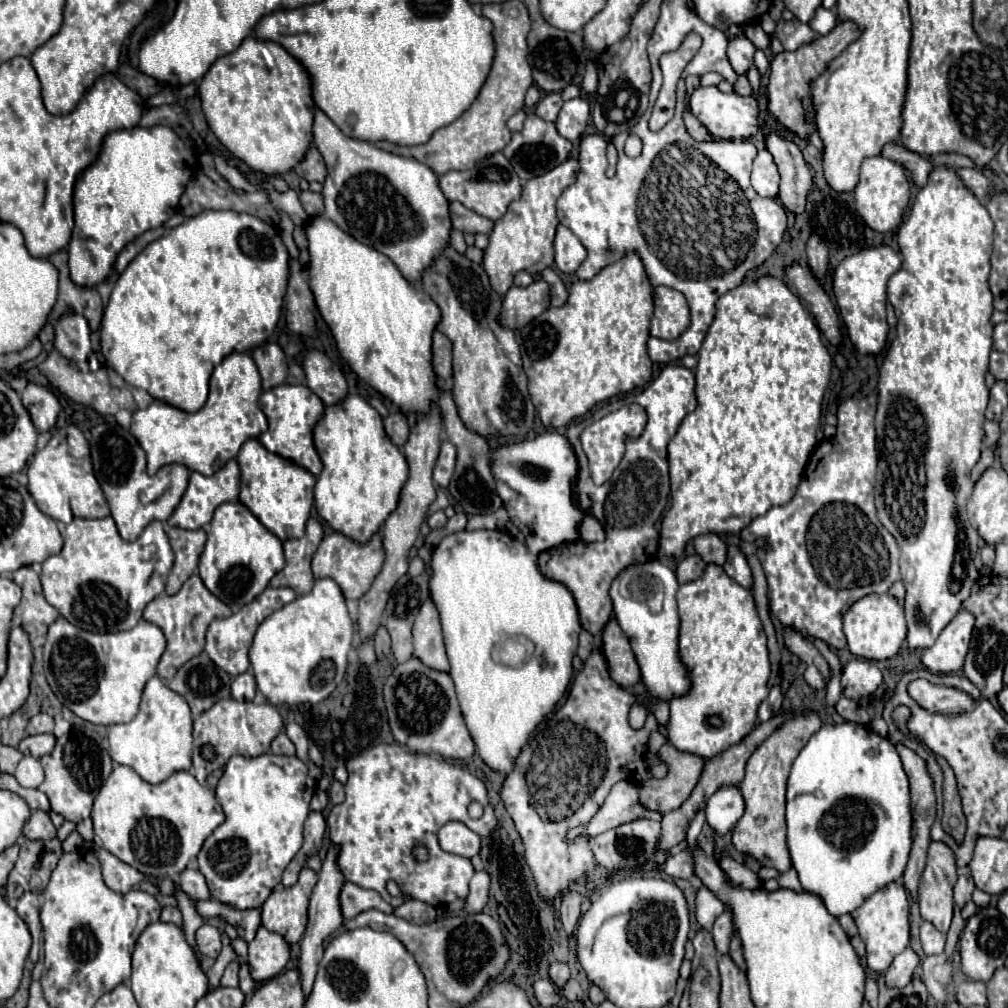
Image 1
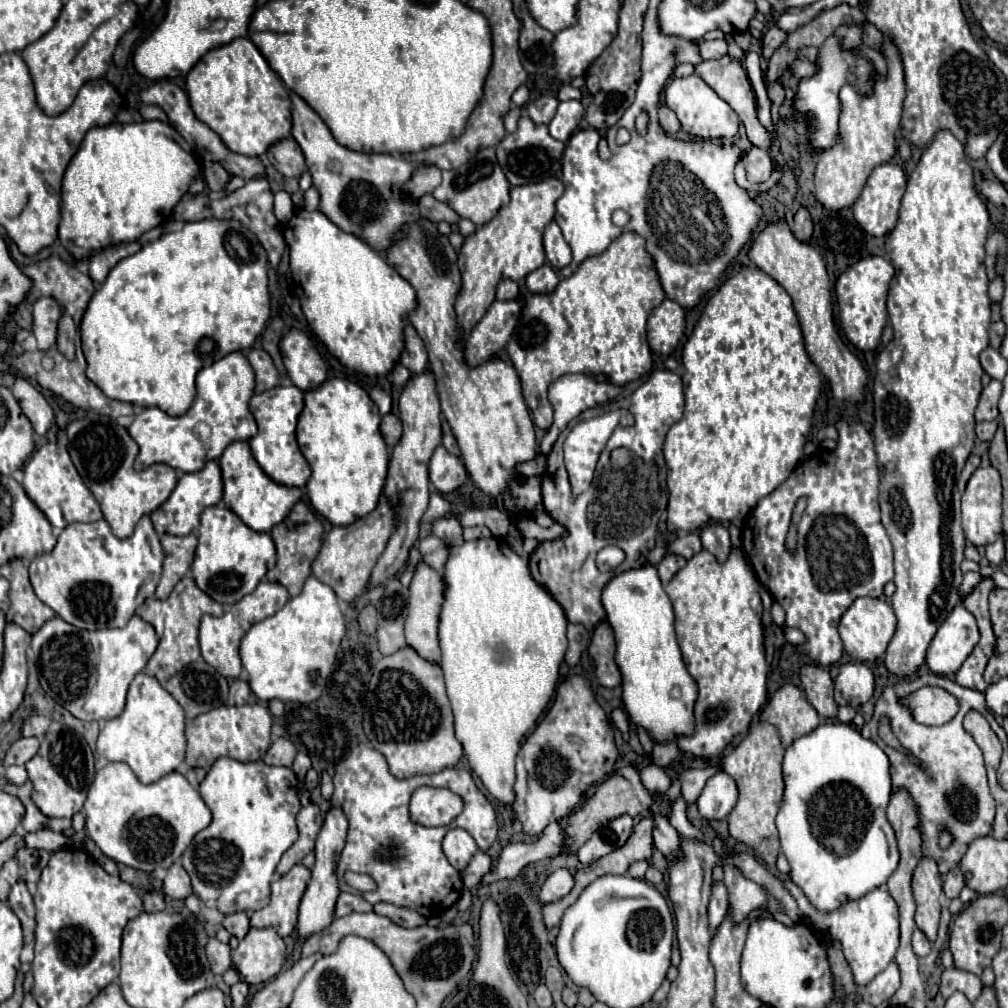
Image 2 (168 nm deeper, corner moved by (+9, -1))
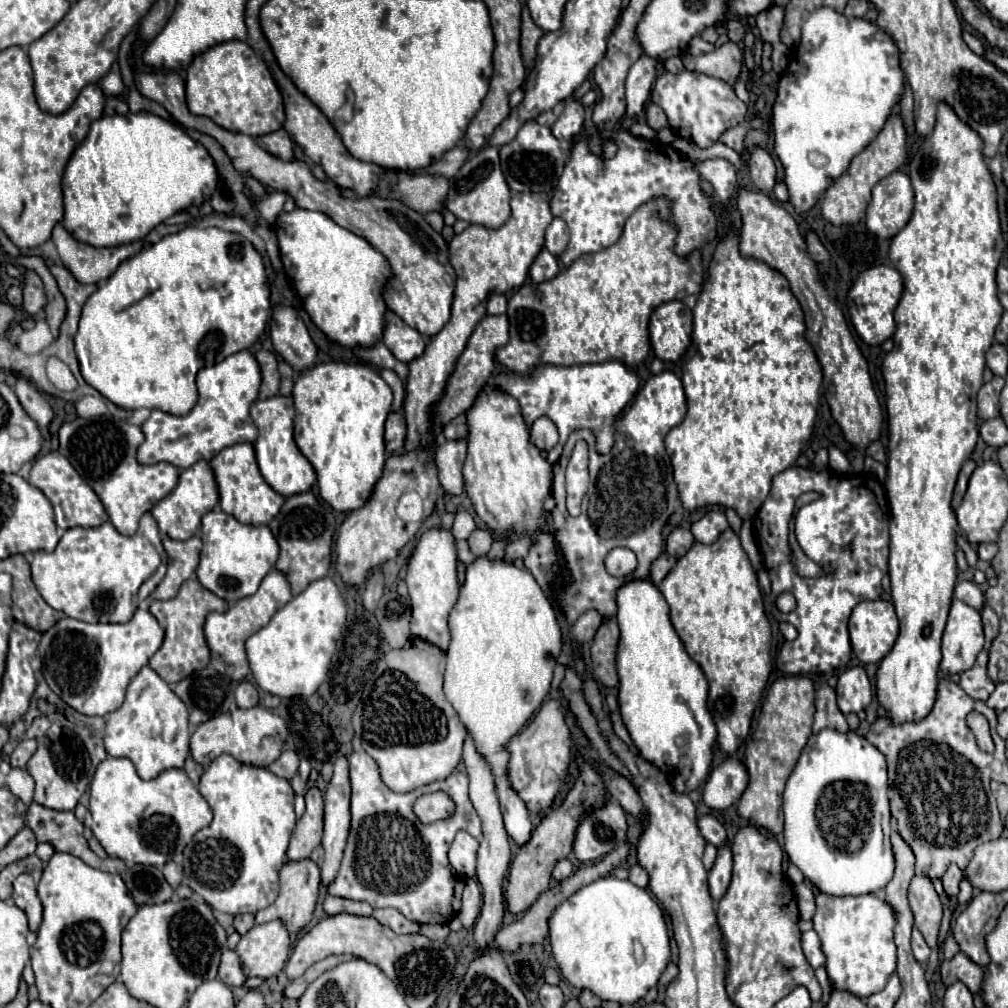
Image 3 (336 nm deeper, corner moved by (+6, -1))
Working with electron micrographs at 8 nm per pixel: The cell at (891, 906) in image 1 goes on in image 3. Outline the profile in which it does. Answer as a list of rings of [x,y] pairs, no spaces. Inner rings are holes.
[[[816,893],[814,931],[822,941],[826,971],[832,987],[850,991],[860,999],[880,991],[888,977],[896,971],[894,927],[896,911],[872,893],[858,897],[832,897]]]

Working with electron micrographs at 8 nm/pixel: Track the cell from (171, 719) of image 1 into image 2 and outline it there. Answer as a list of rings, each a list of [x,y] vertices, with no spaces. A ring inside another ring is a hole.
[[[137,673],[129,685],[125,711],[109,719],[99,733],[97,753],[109,761],[127,763],[141,783],[153,783],[175,771],[185,759],[185,711],[155,677]]]

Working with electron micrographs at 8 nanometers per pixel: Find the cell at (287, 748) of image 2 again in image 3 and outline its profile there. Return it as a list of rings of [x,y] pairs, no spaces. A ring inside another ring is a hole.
[[[284,749],[282,753],[280,753],[280,757],[268,767],[274,775],[278,775],[278,777],[284,777],[284,779],[292,779],[294,775],[296,775],[296,771],[298,771],[298,755],[296,755],[296,751],[292,751],[292,749]]]

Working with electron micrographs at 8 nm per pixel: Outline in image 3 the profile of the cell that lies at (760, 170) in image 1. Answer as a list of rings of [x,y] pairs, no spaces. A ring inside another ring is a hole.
[[[756,147],[750,155],[750,163],[748,163],[748,169],[750,169],[750,177],[752,177],[752,183],[764,191],[764,193],[770,193],[774,183],[776,183],[776,165],[774,165],[774,159],[770,157],[770,153],[766,149],[760,149]]]

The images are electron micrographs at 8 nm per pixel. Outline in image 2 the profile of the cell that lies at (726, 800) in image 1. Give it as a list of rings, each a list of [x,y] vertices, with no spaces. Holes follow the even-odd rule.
[[[723,771],[707,779],[707,785],[697,799],[699,813],[705,819],[725,819],[735,803],[737,803],[735,779]]]

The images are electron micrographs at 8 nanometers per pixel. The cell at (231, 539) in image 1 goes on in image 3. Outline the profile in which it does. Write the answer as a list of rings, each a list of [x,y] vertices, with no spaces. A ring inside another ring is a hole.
[[[212,509],[202,517],[200,537],[204,547],[196,569],[198,581],[208,591],[212,591],[214,595],[222,597],[228,603],[234,603],[242,597],[256,593],[258,585],[272,571],[278,559],[276,539],[272,537],[272,531],[266,525],[262,527],[244,525],[220,509]]]

